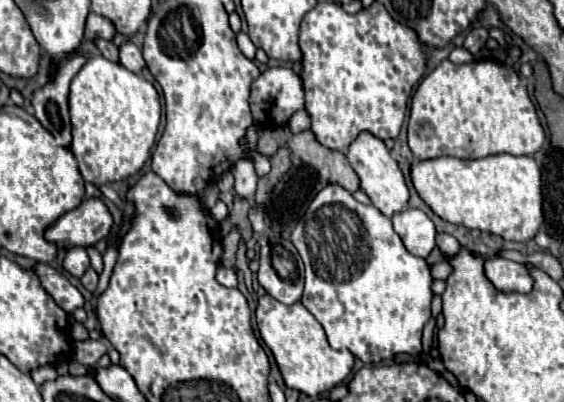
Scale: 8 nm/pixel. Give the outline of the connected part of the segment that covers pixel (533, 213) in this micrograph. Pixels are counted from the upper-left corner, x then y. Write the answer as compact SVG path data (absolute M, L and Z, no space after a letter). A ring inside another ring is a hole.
M508 153L488 155L484 159L456 159L456 157L438 157L412 165L412 181L418 189L424 203L444 221L454 225L464 225L468 229L488 231L492 235L500 235L508 241L530 241L538 233L544 223L542 211L542 175L540 167L532 157L514 157Z

